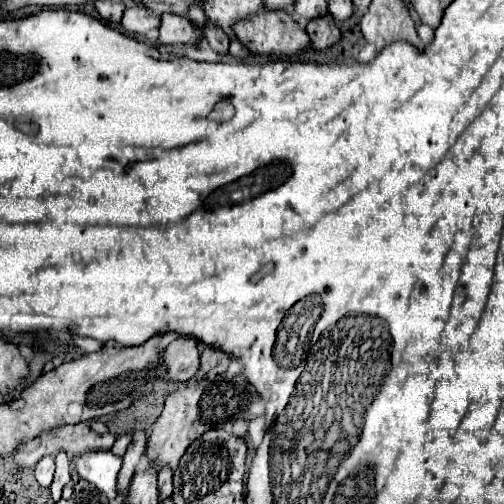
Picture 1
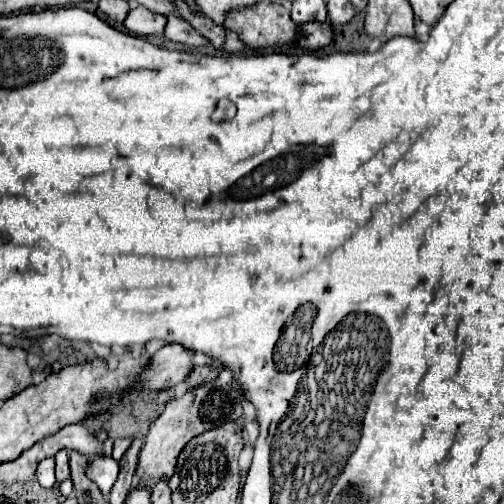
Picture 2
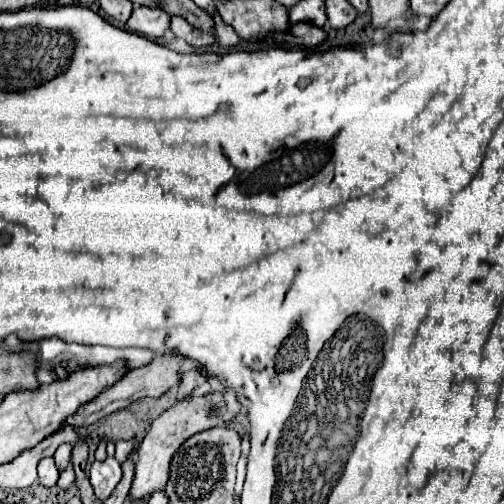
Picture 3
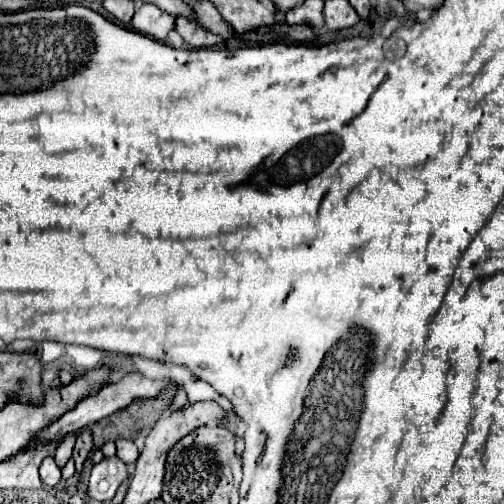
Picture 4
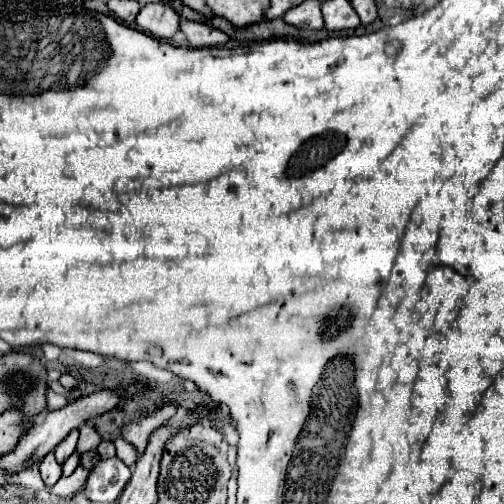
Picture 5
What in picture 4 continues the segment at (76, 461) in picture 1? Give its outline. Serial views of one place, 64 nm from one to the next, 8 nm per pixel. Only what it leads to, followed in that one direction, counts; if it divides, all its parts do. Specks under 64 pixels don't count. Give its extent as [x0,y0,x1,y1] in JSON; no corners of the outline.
[88,456,128,502]

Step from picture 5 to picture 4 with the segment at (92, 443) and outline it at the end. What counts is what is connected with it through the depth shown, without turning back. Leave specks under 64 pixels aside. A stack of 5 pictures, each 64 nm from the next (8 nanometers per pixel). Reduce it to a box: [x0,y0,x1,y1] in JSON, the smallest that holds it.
[72,428,92,470]

